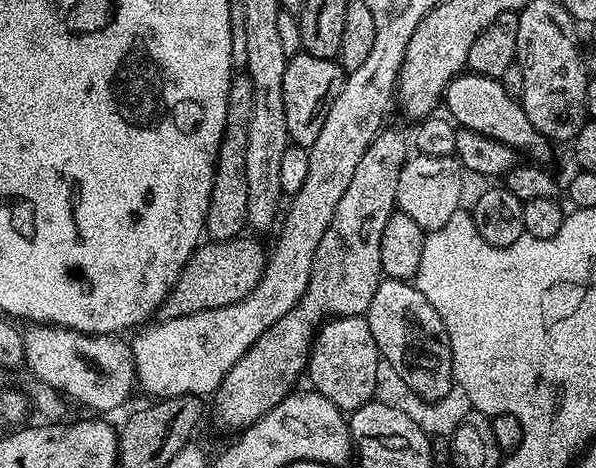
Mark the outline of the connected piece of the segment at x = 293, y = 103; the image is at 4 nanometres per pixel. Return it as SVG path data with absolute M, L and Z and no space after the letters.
M303 50L288 58L286 74L282 77L282 106L286 106L286 130L293 145L309 149L326 123L326 114L334 106L334 98L344 85L345 71L336 60L314 58Z

